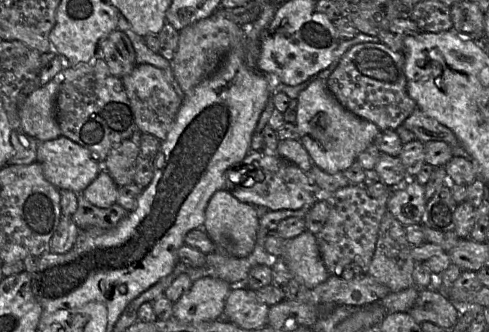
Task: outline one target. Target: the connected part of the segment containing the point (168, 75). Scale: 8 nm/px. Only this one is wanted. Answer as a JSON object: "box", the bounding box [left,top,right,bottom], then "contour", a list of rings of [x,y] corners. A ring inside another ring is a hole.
{"box":[118,16,187,99],"contour":[[[122,16],[118,22],[118,30],[124,32],[131,40],[136,54],[137,64],[144,63],[160,68],[164,73],[165,79],[172,86],[178,96],[181,99],[185,99],[187,95],[183,92],[176,80],[173,71],[171,70],[170,62],[158,53],[152,52],[145,44],[144,37],[136,34],[131,29],[129,22]]]}

